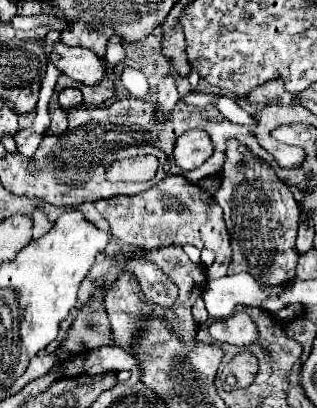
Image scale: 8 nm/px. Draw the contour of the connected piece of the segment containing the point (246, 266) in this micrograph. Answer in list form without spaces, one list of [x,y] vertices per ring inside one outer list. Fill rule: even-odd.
[[[229,139],[226,143],[226,163],[222,169],[222,181],[218,191],[214,193],[216,203],[224,209],[224,219],[230,233],[230,245],[232,245],[232,261],[228,267],[228,275],[234,273],[250,273],[258,281],[262,281],[266,287],[278,287],[280,283],[288,283],[294,279],[296,263],[298,263],[298,251],[296,251],[296,231],[298,231],[298,203],[282,181],[278,181],[274,169],[242,143],[236,139]],[[244,161],[246,169],[238,169],[238,163]]]

